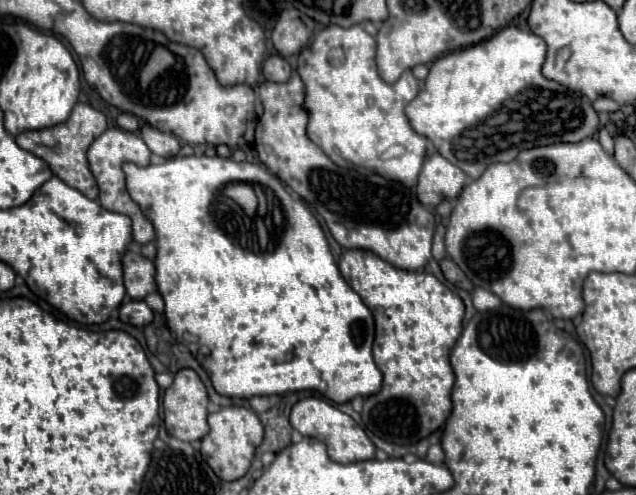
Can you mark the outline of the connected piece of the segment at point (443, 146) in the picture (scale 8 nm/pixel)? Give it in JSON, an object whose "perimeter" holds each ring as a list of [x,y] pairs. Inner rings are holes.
{"perimeter":[[[506,26],[480,44],[438,58],[430,66],[430,74],[422,84],[420,94],[406,106],[412,128],[418,134],[430,138],[436,150],[452,164],[462,168],[470,178],[478,178],[488,168],[488,164],[514,160],[518,152],[526,148],[556,142],[578,142],[596,134],[598,114],[592,108],[592,102],[584,94],[544,78],[544,58],[546,42],[534,32],[526,32],[516,26]]]}

